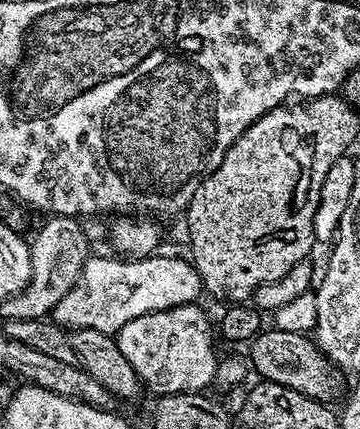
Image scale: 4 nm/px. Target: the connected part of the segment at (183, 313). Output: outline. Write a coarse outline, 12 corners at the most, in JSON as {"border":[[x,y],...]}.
{"border":[[202,310],[129,321],[117,342],[156,396],[199,393],[217,375]]}

